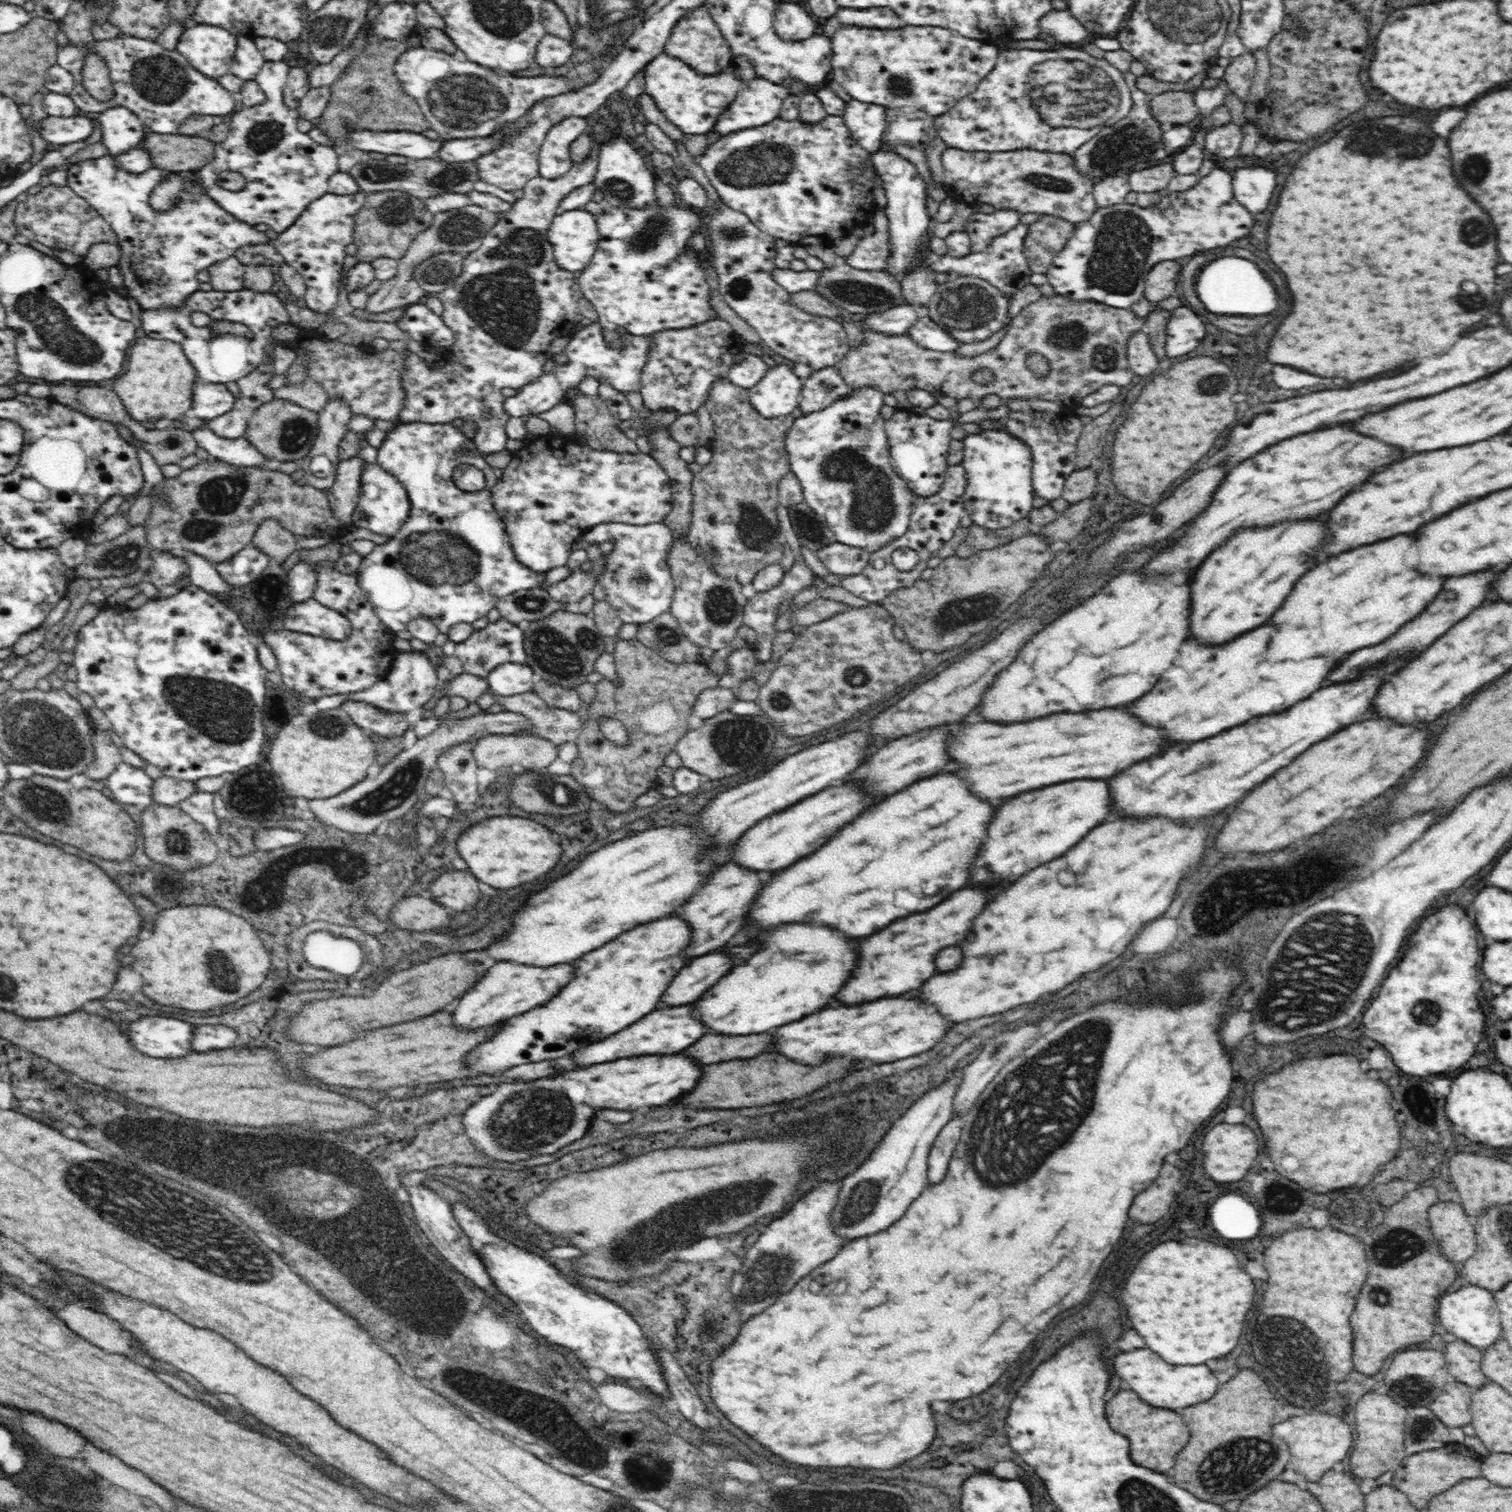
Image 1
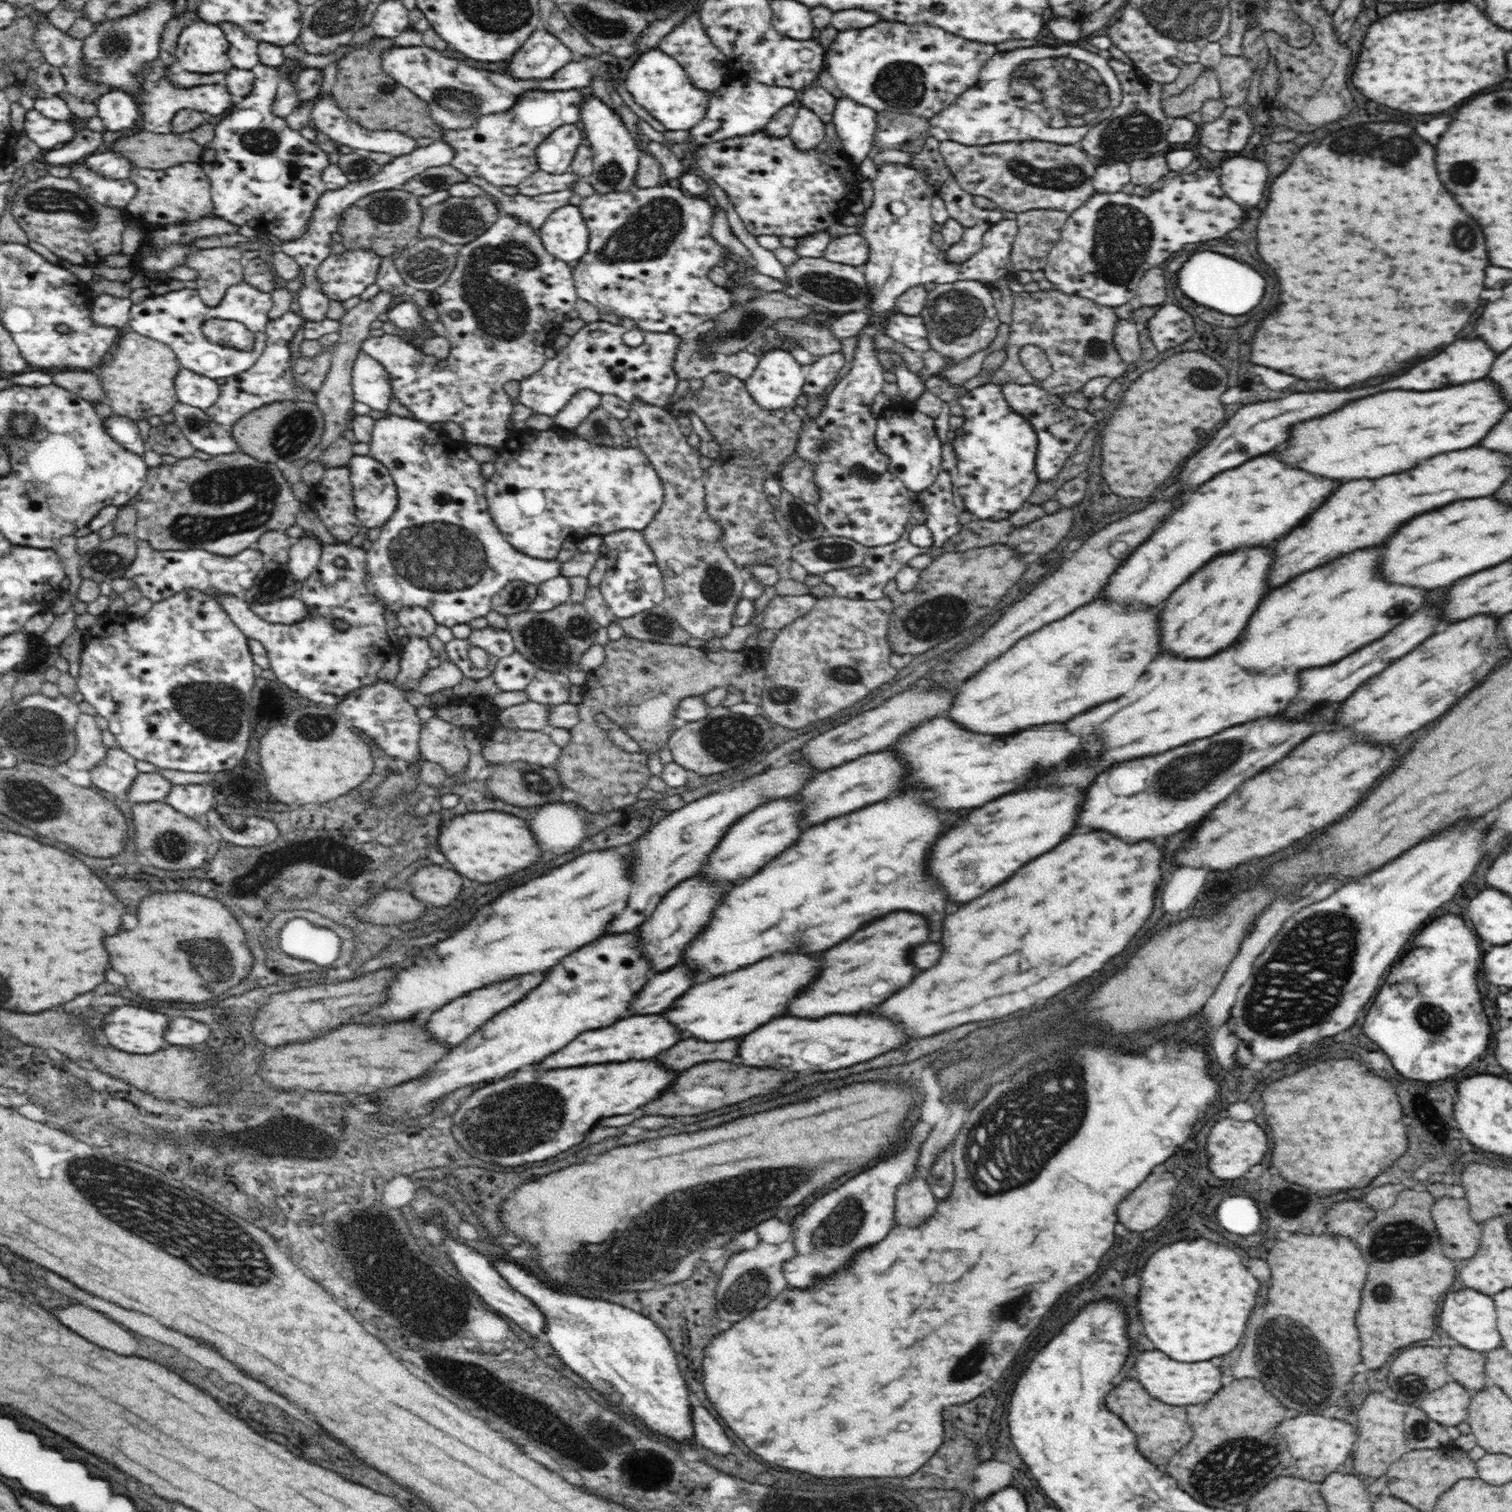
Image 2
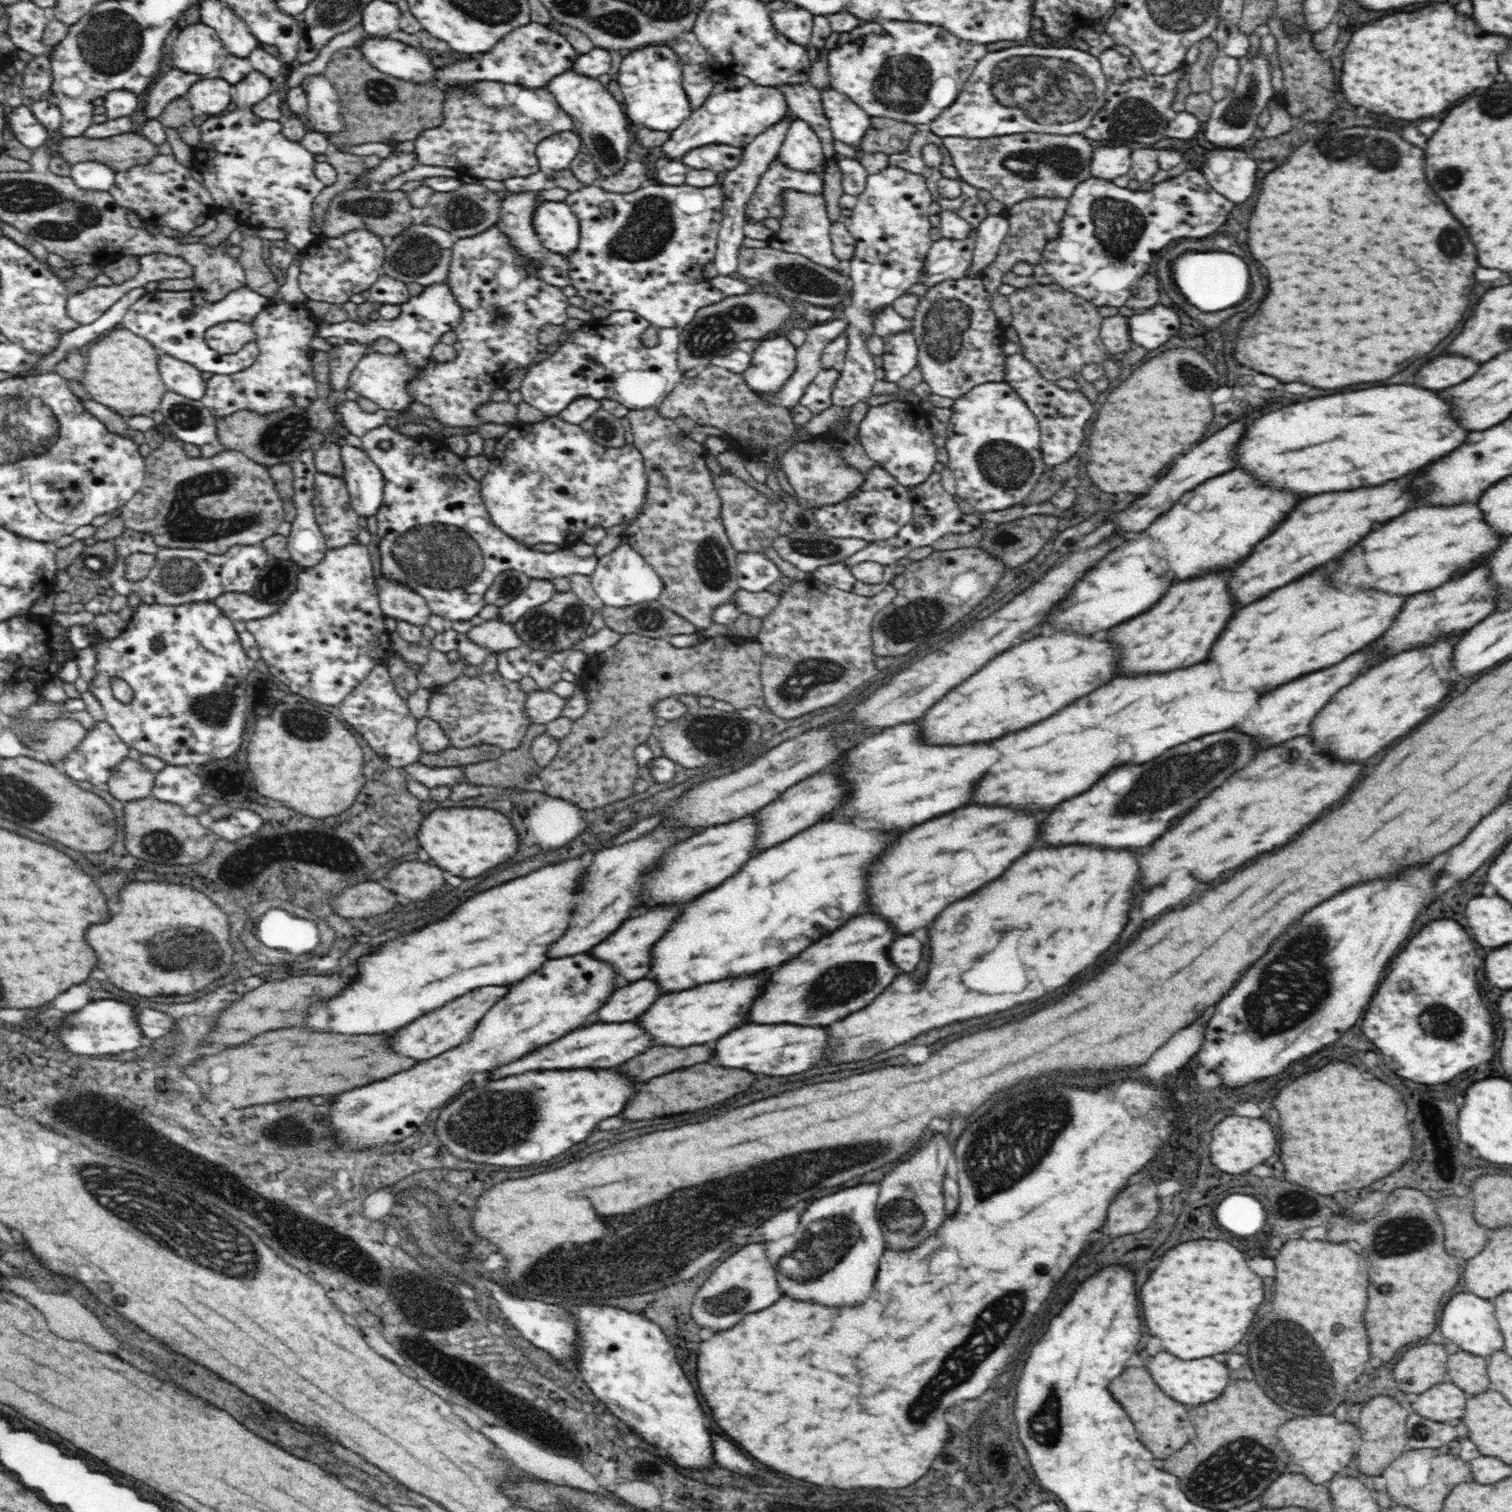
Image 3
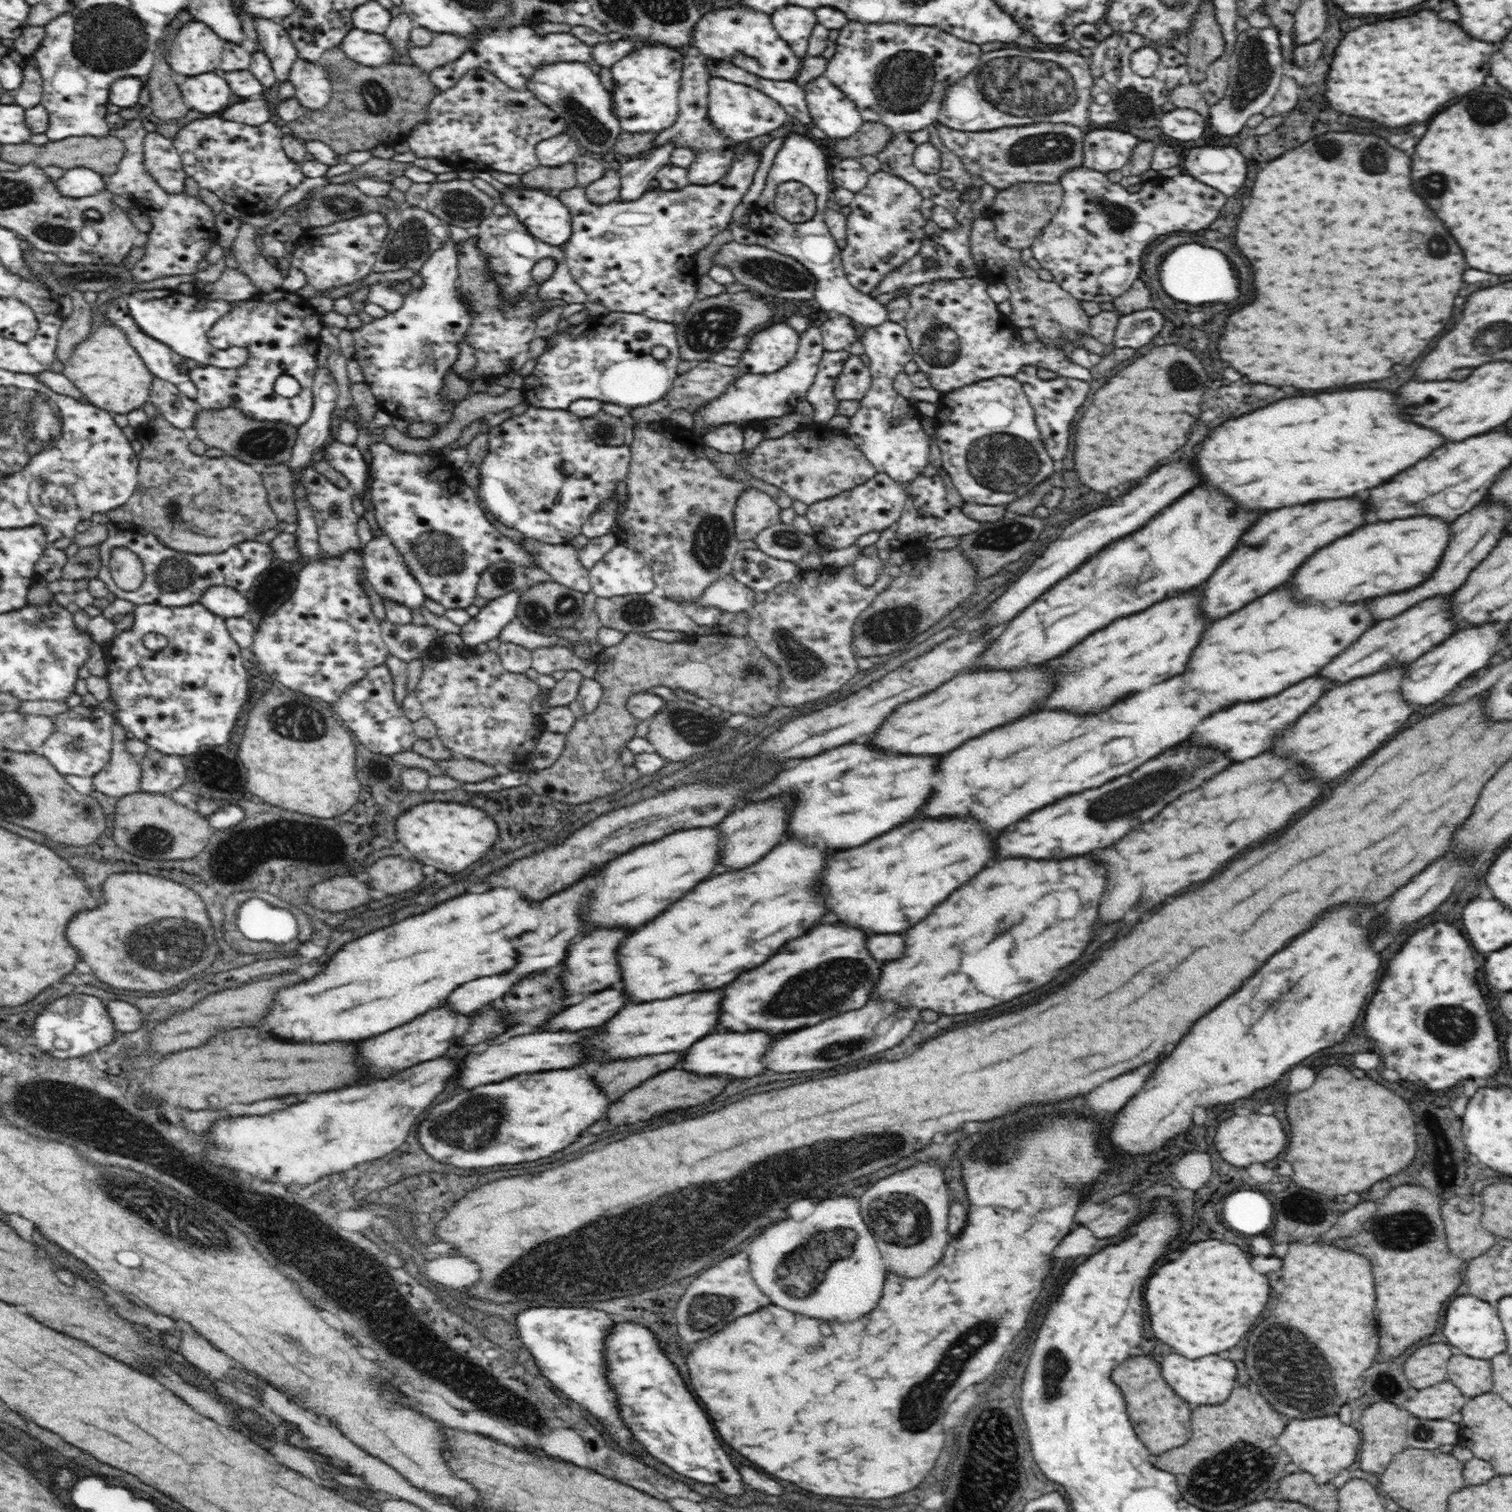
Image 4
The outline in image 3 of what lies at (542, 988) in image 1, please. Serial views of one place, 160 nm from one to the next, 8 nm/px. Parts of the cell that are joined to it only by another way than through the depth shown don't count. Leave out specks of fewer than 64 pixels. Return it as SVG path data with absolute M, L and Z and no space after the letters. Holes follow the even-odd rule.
M504 986L478 988L474 992L468 992L466 996L460 996L458 1000L452 1000L450 1004L442 1006L440 1010L434 1010L422 1018L414 1020L414 1024L408 1024L406 1028L400 1028L394 1034L394 1052L402 1052L402 1056L410 1056L414 1060L428 1060L428 1058L434 1058L458 1044L470 1040L478 1020L490 1010L494 1000L506 995L506 992L508 989Z

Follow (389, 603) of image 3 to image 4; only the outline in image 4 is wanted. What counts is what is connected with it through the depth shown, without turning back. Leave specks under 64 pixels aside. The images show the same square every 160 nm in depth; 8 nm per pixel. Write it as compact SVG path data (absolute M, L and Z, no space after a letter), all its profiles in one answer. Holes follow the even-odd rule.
M377 524L371 528L372 538L360 548L366 578L375 589L375 593L383 602L399 603L408 608L420 608L426 598L418 580L404 561L404 555L394 546L388 534Z

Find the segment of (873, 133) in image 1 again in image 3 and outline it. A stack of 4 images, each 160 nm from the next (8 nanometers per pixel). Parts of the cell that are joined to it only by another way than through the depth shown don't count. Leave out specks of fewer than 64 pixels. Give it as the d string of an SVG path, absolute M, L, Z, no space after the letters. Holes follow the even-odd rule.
M831 87L819 92L833 138L850 147L858 146L870 127L871 117L847 95Z

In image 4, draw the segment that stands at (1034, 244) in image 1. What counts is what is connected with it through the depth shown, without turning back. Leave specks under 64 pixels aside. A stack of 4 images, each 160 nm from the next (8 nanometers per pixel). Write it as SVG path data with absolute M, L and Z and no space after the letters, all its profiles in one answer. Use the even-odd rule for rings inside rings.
M1022 184L1022 188L1010 188L1010 192L996 192L984 214L994 221L999 242L1022 252L1023 248L1031 248L1042 228L1057 215L1062 194L1061 184Z

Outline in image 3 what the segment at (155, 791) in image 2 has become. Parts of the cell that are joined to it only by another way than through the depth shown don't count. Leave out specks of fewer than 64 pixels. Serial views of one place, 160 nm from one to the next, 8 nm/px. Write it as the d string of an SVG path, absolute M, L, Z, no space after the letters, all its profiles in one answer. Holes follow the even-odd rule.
M126 756L114 766L104 788L114 798L125 802L150 797L152 784L154 772L139 760Z

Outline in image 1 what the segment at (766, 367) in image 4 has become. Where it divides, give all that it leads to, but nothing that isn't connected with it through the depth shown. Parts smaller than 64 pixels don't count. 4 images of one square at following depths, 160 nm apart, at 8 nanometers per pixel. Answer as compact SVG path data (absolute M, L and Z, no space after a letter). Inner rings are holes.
M786 364L769 367L752 388L747 389L753 407L764 417L776 419L799 407L803 379Z

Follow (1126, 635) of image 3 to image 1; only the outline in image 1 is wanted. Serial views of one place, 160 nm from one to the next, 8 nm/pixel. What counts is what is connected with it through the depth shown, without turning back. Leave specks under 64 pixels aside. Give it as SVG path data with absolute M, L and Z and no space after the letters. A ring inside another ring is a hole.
M1322 520L1282 522L1272 528L1250 528L1234 534L1202 562L1198 576L1194 576L1194 624L1190 624L1190 636L1206 640L1206 644L1222 644L1264 624L1290 594L1294 582L1312 564L1318 564L1314 550L1324 538Z

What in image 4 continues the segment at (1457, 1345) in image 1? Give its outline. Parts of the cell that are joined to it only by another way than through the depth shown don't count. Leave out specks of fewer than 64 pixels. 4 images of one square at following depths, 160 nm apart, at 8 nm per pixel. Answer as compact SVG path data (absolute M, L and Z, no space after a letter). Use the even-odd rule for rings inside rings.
M1465 1354L1452 1355L1448 1363L1448 1381L1454 1382L1454 1386L1462 1391L1464 1396L1480 1396L1484 1392L1492 1390L1492 1370L1488 1360L1478 1360Z

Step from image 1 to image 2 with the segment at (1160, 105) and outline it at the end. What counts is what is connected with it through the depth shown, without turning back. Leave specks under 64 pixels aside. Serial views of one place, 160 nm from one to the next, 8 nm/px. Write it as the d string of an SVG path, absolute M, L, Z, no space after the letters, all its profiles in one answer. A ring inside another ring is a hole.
M1205 67L1184 93L1164 98L1164 113L1173 119L1185 117L1191 112L1199 112L1205 100L1221 99L1219 90L1219 81L1214 71L1210 67Z

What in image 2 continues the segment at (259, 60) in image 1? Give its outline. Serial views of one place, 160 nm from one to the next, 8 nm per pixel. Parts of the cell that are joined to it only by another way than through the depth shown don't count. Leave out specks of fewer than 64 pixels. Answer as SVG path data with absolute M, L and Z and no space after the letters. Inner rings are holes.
M219 23L218 27L225 33L226 41L229 44L228 56L230 56L230 62L236 66L236 68L244 68L244 70L250 70L254 68L256 64L259 64L258 60L258 41L254 41L251 35L244 32L242 28L236 27L232 23Z

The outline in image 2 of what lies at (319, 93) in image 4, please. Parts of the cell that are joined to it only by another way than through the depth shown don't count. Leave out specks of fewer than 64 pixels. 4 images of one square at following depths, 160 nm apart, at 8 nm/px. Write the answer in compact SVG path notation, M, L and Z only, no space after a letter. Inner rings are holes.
M319 94L311 111L311 121L312 127L316 129L318 133L324 133L336 143L349 146L361 152L381 152L396 157L402 156L402 154L409 154L412 150L417 148L415 140L409 138L408 134L397 132L394 129L380 129L376 132L370 132L360 127L349 118L346 112L338 107L332 94Z

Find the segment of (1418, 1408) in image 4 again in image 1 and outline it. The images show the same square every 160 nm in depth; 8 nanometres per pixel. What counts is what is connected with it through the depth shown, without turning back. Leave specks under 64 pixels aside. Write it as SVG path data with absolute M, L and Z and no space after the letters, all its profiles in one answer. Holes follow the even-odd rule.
M1450 1380L1444 1392L1428 1404L1428 1408L1442 1420L1446 1426L1464 1426L1470 1422L1470 1400L1475 1390L1470 1390L1466 1384Z

